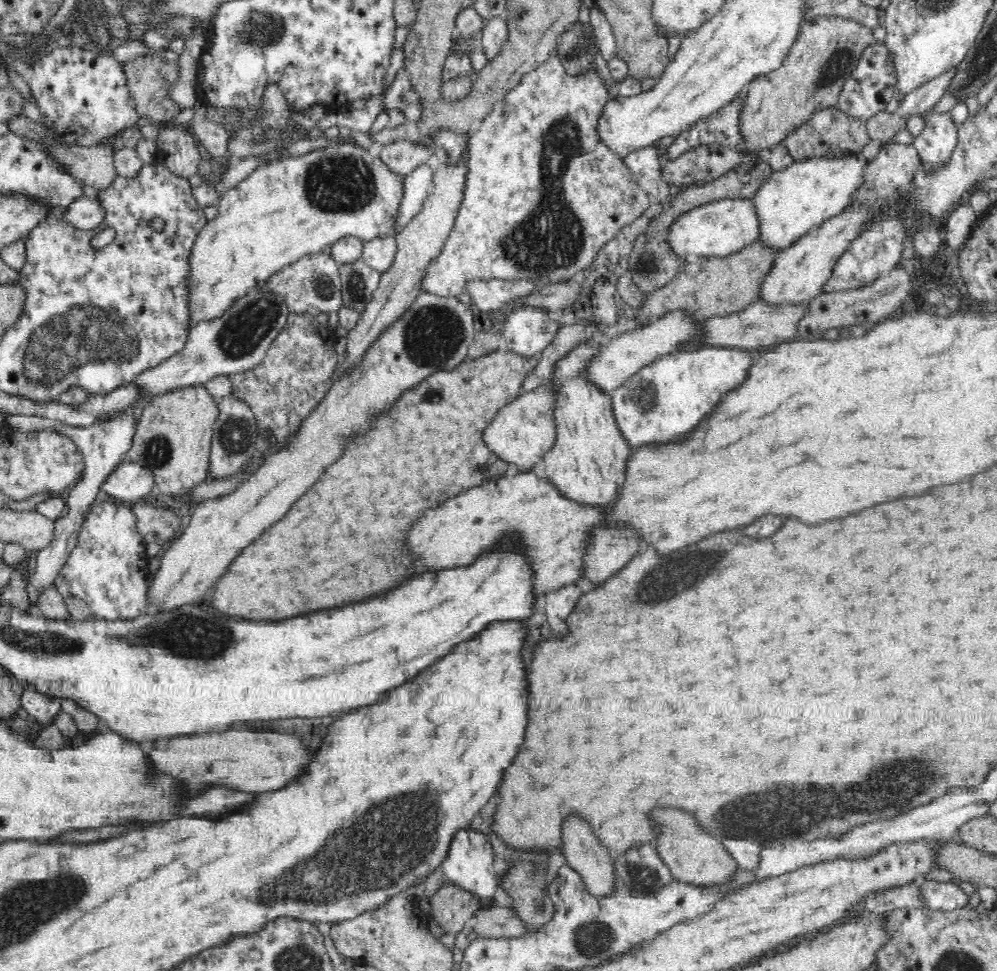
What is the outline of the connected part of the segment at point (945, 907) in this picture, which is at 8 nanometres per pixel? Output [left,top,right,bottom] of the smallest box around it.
[920,880,968,912]

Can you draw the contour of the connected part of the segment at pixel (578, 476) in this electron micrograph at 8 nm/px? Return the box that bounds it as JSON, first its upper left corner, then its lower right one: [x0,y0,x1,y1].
[543,341,632,512]

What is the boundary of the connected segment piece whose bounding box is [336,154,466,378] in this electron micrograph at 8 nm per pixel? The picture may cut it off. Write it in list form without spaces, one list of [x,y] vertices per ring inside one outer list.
[[[462,154],[460,164],[456,164],[456,166],[442,165],[433,172],[432,192],[424,204],[424,209],[406,226],[405,230],[394,235],[397,241],[394,262],[386,272],[381,274],[380,282],[373,290],[370,302],[359,313],[359,319],[354,328],[345,333],[348,337],[347,350],[344,360],[338,362],[336,378],[345,373],[350,365],[357,363],[363,352],[370,348],[370,344],[380,336],[380,333],[407,309],[416,295],[422,293],[417,284],[422,280],[424,268],[428,266],[429,260],[433,260],[444,248],[444,242],[454,226],[454,218],[456,218],[458,205],[462,200],[465,174],[464,154]]]

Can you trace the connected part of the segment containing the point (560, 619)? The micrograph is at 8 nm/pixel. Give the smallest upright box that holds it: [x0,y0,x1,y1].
[542,583,582,638]

